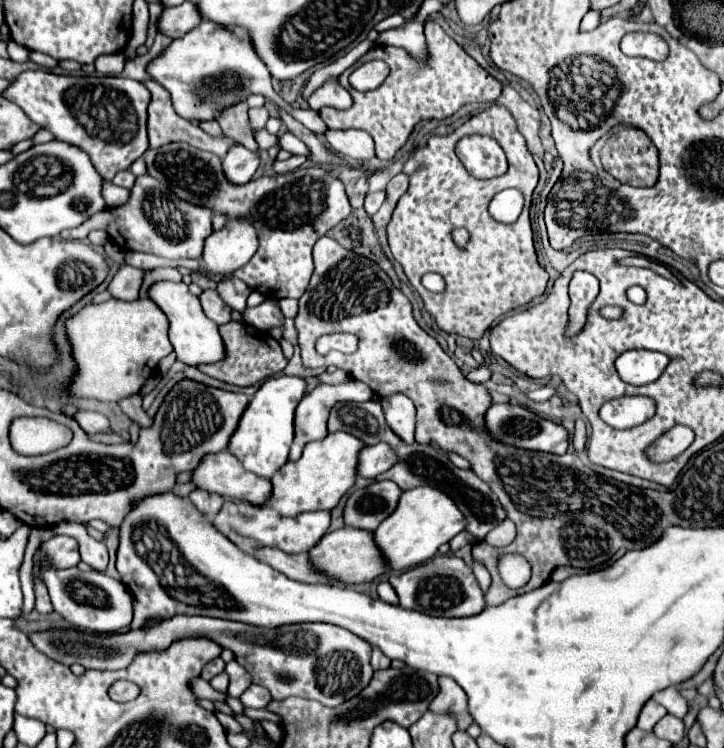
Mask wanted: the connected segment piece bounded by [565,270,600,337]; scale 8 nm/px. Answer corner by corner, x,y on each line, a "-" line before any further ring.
577,271
569,283
569,297
571,305
569,307
569,337
577,335
587,321
587,311
589,305
595,301
599,294
600,286
597,277
587,271

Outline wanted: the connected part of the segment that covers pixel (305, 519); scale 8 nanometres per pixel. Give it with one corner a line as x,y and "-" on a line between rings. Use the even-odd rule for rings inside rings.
227,501
217,513
217,517
213,519
213,525
227,539
237,543
245,553
251,553
255,547
263,547
263,545
277,547
285,553
305,553
327,533
329,511
311,511
311,513
301,513
293,519
287,519
287,517
277,517
273,511
261,509
251,503

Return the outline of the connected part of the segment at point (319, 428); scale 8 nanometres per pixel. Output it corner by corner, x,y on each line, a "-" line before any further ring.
351,378
345,383
337,383
337,385
317,385
311,393
307,393
301,403
297,405
297,411
295,411
295,439
293,439
293,445
291,445
291,453
289,453
289,459
295,461
301,457
301,451
305,447
305,443
309,441
315,441
315,439
323,439
327,435
327,417
329,417
329,411
335,403
339,402
365,402
373,397
373,391
361,383
361,381
355,381

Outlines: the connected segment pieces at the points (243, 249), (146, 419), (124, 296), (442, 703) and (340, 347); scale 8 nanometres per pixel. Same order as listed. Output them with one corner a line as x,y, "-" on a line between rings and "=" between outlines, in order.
245,219
229,221
221,231
213,231
205,239
201,263
209,275
229,277
243,267
257,251
257,235
=
133,395
133,397
127,397
127,399
121,399
117,401
117,405
121,407
121,411
125,415
129,415
133,421
137,421
141,427
149,427
151,425
151,417
141,409
141,395
=
123,265
113,275
107,291
119,301
133,301
139,295
141,279
143,279
143,271
141,269
135,269
131,265
=
439,677
439,695
429,705
429,711
433,713
453,713
457,717
457,729
467,731
473,723
469,711
467,711
467,695
459,689
459,685
449,677
=
331,333
331,335
323,335
317,341
317,353
319,355
327,355
329,351
341,351
345,355
355,353
357,351
357,337
349,335
349,333

